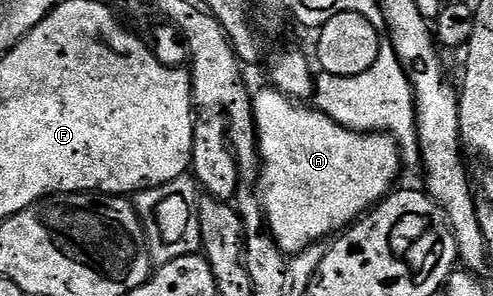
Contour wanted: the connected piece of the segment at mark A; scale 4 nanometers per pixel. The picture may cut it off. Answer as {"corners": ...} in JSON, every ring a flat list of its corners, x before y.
{"corners":[[265,86,252,96,256,146,260,149,258,195,267,231,286,254,306,250,310,245,327,241,333,234,347,229,393,191,395,184,392,183,402,169,400,145,387,132,355,132,352,128,335,124,315,107,304,107,308,106,284,96,271,86]]}

